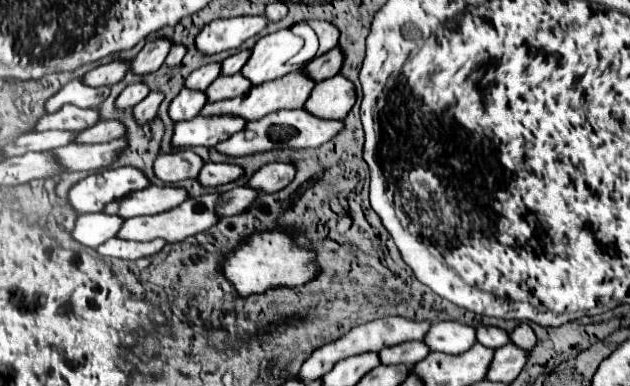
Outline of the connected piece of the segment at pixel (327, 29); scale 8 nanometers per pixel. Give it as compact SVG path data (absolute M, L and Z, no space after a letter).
M309 21L309 25L313 27L313 31L319 37L319 51L317 55L323 55L327 51L331 51L333 47L339 45L339 29L329 23L329 21Z

